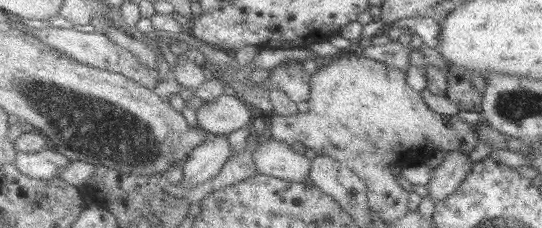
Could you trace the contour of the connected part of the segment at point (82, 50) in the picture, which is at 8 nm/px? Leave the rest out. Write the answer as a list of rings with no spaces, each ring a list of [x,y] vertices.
[[[49,26],[49,28],[43,29],[35,28],[33,35],[39,38],[43,44],[55,50],[60,50],[83,64],[123,73],[127,78],[151,89],[159,84],[159,72],[157,70],[155,71],[155,69],[145,67],[139,62],[133,52],[117,46],[117,44],[111,42],[105,34],[101,34],[99,31],[94,31],[89,34],[89,32],[79,32],[79,30],[75,30],[75,28],[53,28],[53,26]]]

